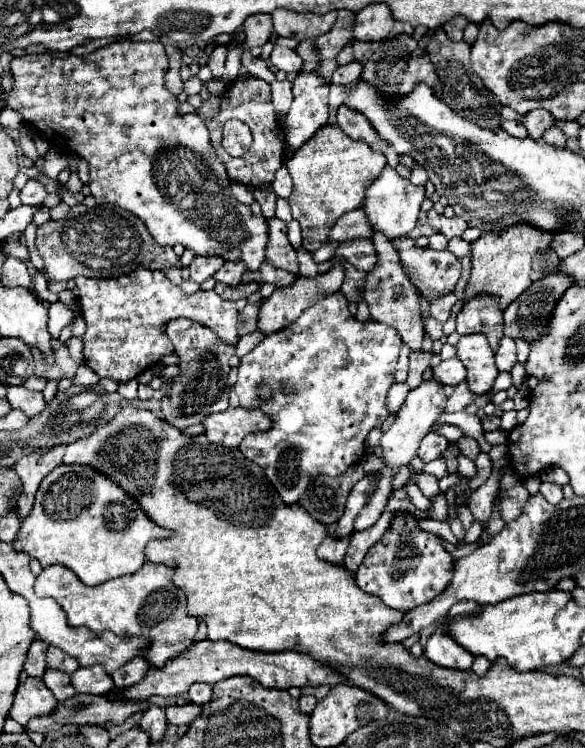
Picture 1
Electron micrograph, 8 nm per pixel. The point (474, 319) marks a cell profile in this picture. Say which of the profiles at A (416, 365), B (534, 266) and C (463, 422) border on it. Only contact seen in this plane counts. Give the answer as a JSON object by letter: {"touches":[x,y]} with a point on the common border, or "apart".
{"A":"apart","B":{"touches":[486,295]},"C":"apart"}

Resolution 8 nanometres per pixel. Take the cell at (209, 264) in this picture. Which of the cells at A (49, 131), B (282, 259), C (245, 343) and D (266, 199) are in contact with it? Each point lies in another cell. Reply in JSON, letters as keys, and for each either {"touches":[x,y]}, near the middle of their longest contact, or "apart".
{"A":{"touches":[211,256]},"B":"apart","C":"apart","D":"apart"}

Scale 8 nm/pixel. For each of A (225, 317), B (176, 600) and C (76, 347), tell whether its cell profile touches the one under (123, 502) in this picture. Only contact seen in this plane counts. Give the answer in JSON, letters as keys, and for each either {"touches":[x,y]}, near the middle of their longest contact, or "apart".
{"A":"apart","B":{"touches":[85,583]},"C":"apart"}

